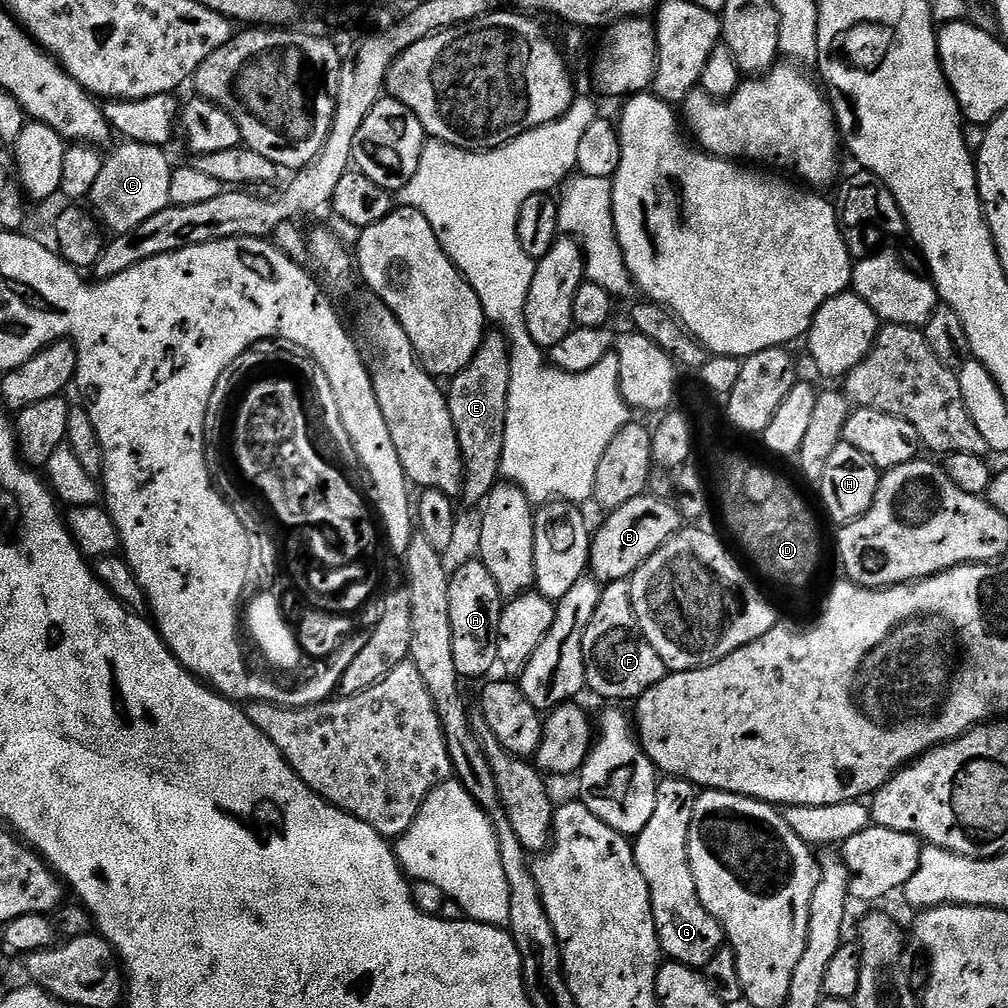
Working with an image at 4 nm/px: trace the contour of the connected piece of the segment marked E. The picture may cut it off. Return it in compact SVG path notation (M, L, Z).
M492 330L485 335L484 340L478 346L474 358L462 371L452 377L447 398L450 406L450 418L454 418L454 430L458 434L458 446L460 457L464 463L464 491L462 500L468 504L483 505L488 499L490 490L501 479L500 463L502 462L502 450L504 449L504 427L506 426L506 406L510 394L510 354L508 353L508 340L503 332Z

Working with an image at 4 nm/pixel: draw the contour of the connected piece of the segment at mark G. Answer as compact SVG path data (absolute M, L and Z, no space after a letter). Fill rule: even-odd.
M664 776L656 786L654 815L634 837L634 847L638 870L642 870L642 878L646 878L650 890L650 906L661 953L669 961L702 970L725 943L726 937L719 922L708 913L706 906L702 906L690 870L688 835L697 795L698 789L690 781L680 776Z

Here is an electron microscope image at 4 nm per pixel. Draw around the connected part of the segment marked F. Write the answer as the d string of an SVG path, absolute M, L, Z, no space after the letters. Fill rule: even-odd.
M613 580L603 585L594 618L590 618L590 626L586 626L586 634L582 638L582 650L587 687L605 696L608 702L635 701L666 675L662 658L654 646L650 646L636 621L628 580Z

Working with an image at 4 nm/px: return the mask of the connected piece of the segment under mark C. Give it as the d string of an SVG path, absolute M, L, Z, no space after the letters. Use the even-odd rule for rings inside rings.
M131 142L121 143L121 148L111 157L105 159L102 166L102 174L98 174L98 182L94 182L94 190L90 197L91 211L98 217L99 223L109 228L109 233L119 234L132 232L146 218L154 218L162 209L170 203L170 178L174 167L173 161L168 161L168 156L159 144L134 144Z

